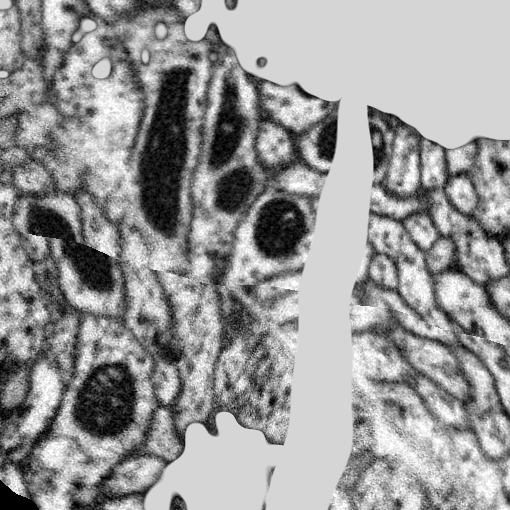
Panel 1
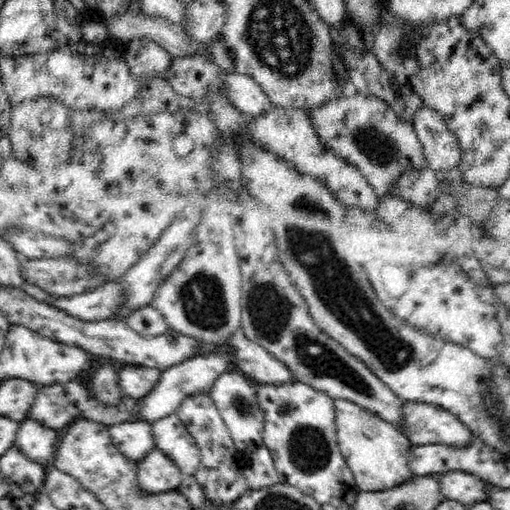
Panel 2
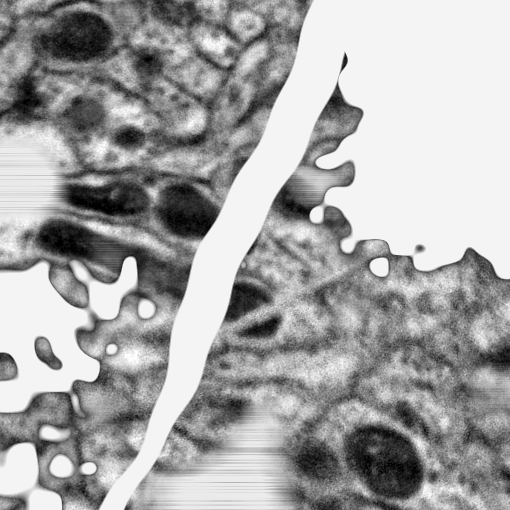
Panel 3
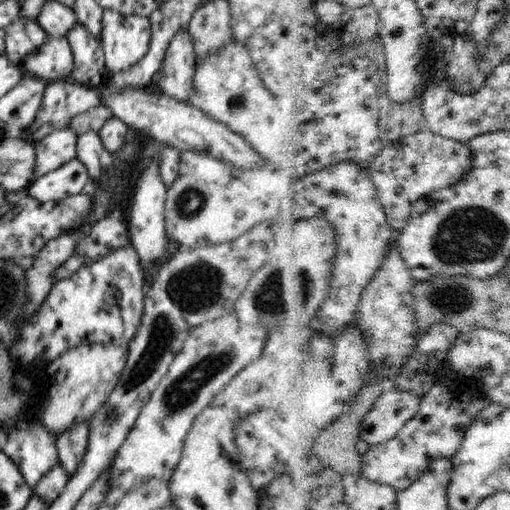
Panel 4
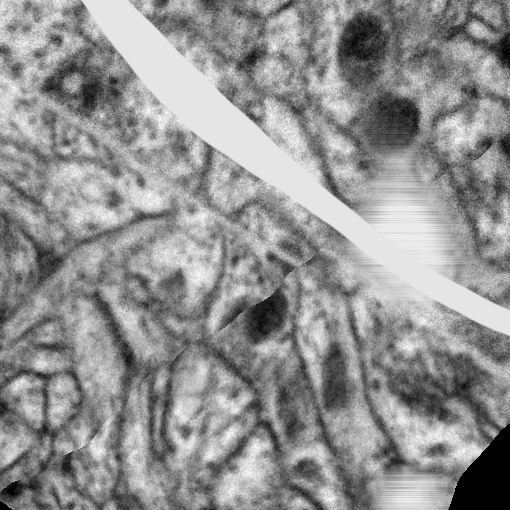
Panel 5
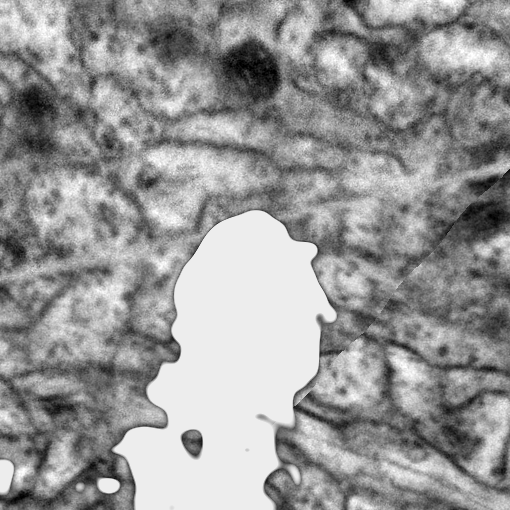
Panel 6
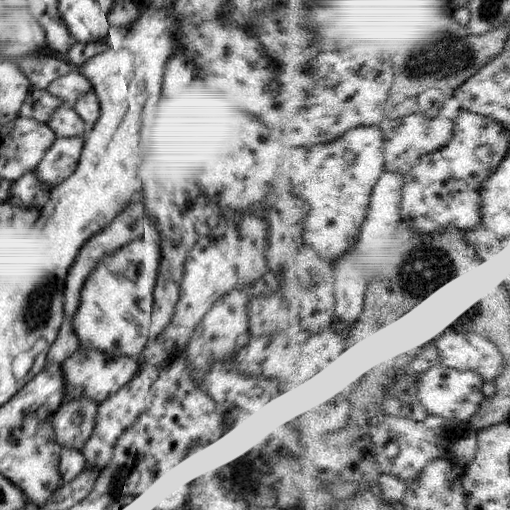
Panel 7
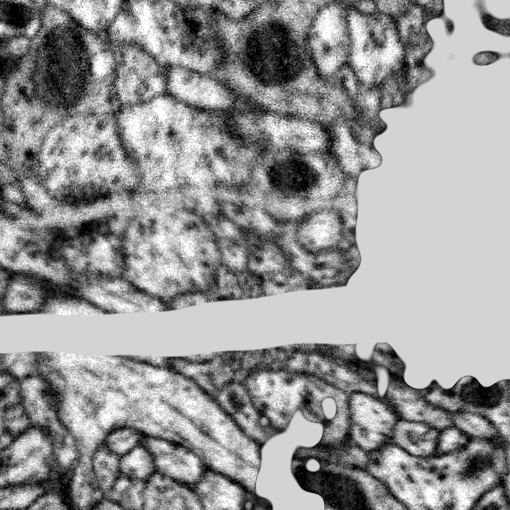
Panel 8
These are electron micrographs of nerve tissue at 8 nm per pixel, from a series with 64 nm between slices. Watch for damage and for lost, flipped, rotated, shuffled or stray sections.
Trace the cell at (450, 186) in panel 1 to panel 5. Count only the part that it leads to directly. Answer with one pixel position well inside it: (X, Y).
(24, 394)

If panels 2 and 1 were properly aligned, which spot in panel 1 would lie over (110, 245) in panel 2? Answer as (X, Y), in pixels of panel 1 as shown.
(396, 366)

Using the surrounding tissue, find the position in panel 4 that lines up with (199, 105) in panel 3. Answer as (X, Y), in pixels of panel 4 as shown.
(102, 224)

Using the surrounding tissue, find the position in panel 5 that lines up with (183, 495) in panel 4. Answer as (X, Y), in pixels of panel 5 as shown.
(418, 456)

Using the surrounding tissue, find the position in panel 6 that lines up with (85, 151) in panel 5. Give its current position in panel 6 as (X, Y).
(51, 292)

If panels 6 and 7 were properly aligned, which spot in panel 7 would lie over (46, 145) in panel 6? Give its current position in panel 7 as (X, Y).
(414, 66)

